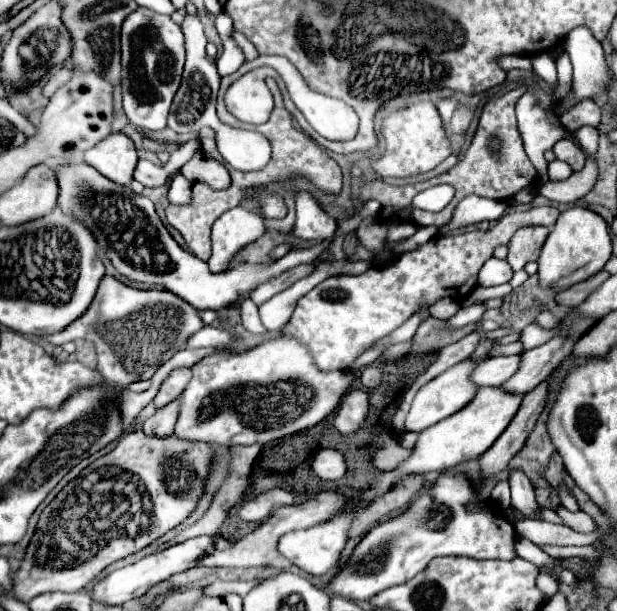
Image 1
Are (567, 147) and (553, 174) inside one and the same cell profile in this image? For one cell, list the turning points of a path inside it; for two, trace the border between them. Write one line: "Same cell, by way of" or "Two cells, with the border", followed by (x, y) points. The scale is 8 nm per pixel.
Two cells, with the border (556, 158), (562, 160), (563, 162), (567, 162), (567, 164), (571, 166), (574, 172)

